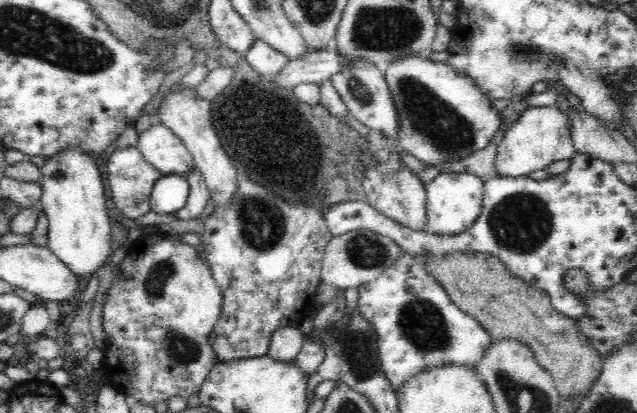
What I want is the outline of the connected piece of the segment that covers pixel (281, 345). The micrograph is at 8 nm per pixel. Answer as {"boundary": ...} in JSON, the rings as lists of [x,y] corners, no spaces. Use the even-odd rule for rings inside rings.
{"boundary":[[[295,327],[278,328],[272,334],[269,357],[276,362],[295,363],[304,343],[304,336],[305,334]]]}

